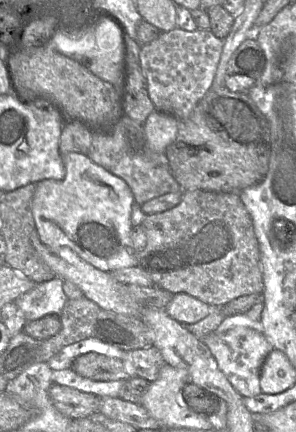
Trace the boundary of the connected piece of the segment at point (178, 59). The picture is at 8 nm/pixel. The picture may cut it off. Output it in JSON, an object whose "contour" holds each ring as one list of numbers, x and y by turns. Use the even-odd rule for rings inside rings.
{"contour":[[178,27,162,32,155,40,142,45,141,68,156,111,172,115,178,120,188,118,212,86,223,45,224,41,210,30,198,28,186,31]]}

